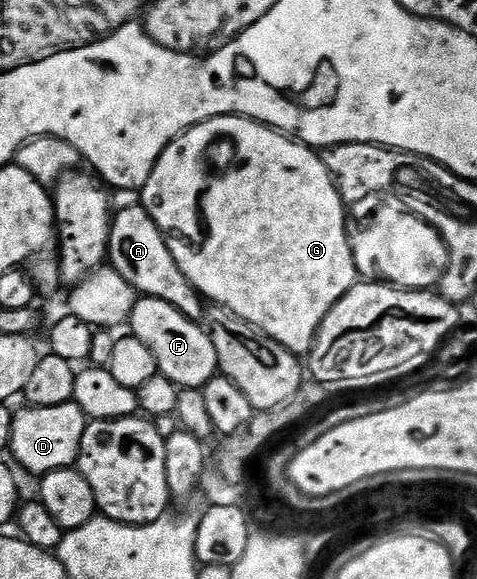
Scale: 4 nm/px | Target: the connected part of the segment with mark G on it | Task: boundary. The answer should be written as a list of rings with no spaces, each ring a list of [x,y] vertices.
[[[249,117],[203,121],[197,126],[196,135],[200,139],[214,139],[204,155],[208,175],[218,171],[220,163],[232,157],[232,145],[228,145],[226,141],[228,135],[250,135],[250,139],[258,135],[258,151],[262,153],[262,181],[258,181],[258,201],[250,209],[250,223],[186,223],[184,213],[176,213],[170,189],[166,185],[166,175],[170,173],[170,167],[176,167],[176,145],[173,141],[168,144],[166,151],[162,151],[158,163],[154,163],[154,171],[150,171],[150,179],[146,179],[144,188],[139,190],[140,204],[150,215],[150,219],[154,219],[158,231],[162,231],[167,252],[174,259],[174,263],[178,263],[178,271],[186,275],[188,282],[196,288],[196,292],[205,302],[213,301],[213,306],[238,315],[240,320],[247,325],[253,325],[291,353],[307,355],[334,303],[338,303],[338,299],[342,299],[346,291],[358,284],[350,229],[348,233],[348,225],[344,222],[346,202],[340,197],[336,184],[332,182],[323,156],[317,150],[279,133],[277,129],[251,121]]]

